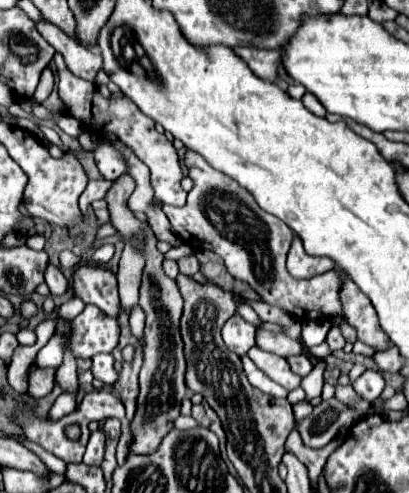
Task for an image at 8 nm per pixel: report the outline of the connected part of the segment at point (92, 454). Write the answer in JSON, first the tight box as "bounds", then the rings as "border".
{"bounds":[84,430,106,466],"border":[[[102,430],[92,432],[88,446],[86,446],[86,454],[84,454],[84,464],[90,466],[100,466],[104,460],[104,450],[106,450],[106,436]]]}

